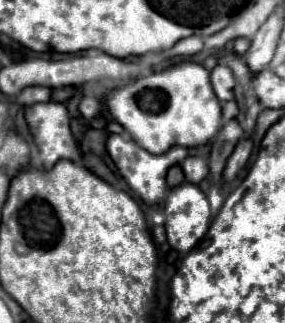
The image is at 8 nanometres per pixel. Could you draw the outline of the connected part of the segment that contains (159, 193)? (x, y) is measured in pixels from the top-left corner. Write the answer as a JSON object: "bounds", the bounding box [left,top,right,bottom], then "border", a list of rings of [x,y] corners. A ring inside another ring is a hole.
{"bounds":[107,135,187,203],"border":[[[109,135],[109,139],[107,139],[107,151],[109,151],[111,159],[115,161],[119,173],[123,175],[123,179],[131,187],[131,191],[137,197],[141,197],[145,203],[159,203],[159,201],[165,199],[165,193],[167,193],[167,183],[165,183],[167,169],[171,165],[175,165],[175,163],[181,163],[187,157],[187,149],[179,147],[179,145],[171,147],[169,151],[165,151],[161,155],[153,155],[153,153],[145,151],[143,147],[139,147],[127,135]]]}

